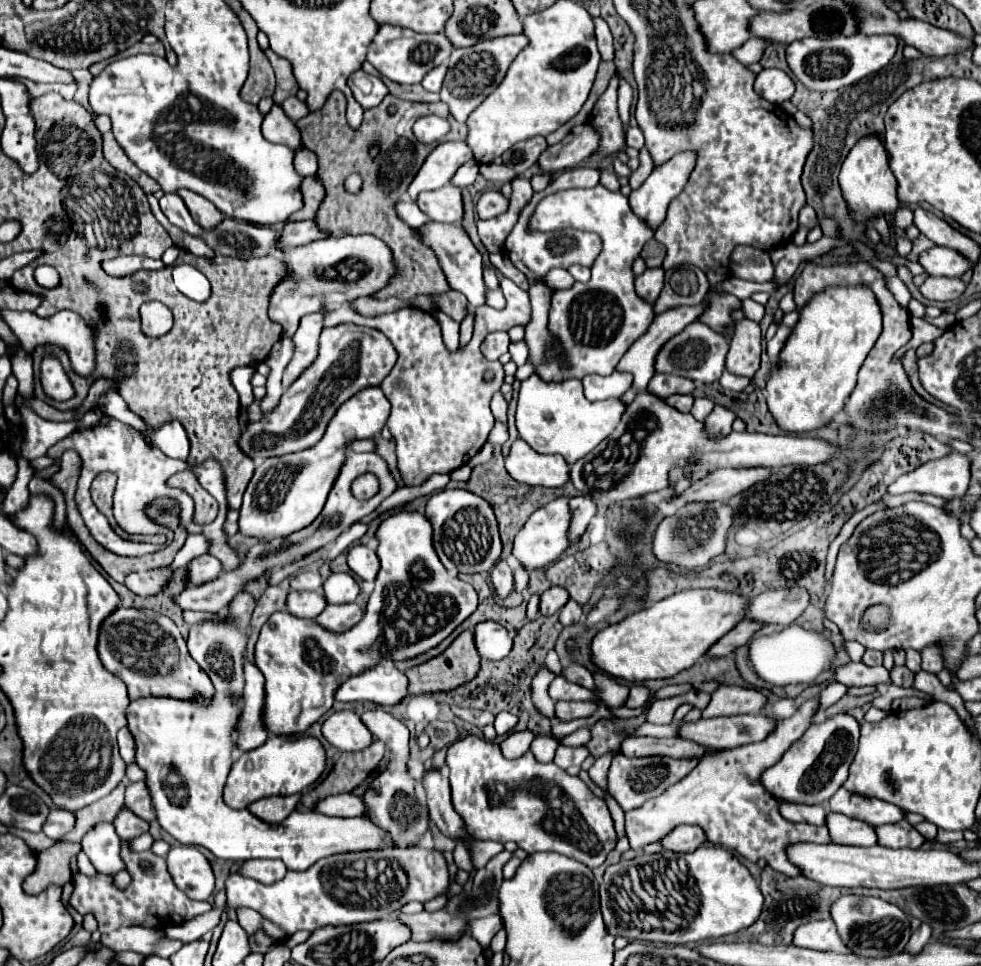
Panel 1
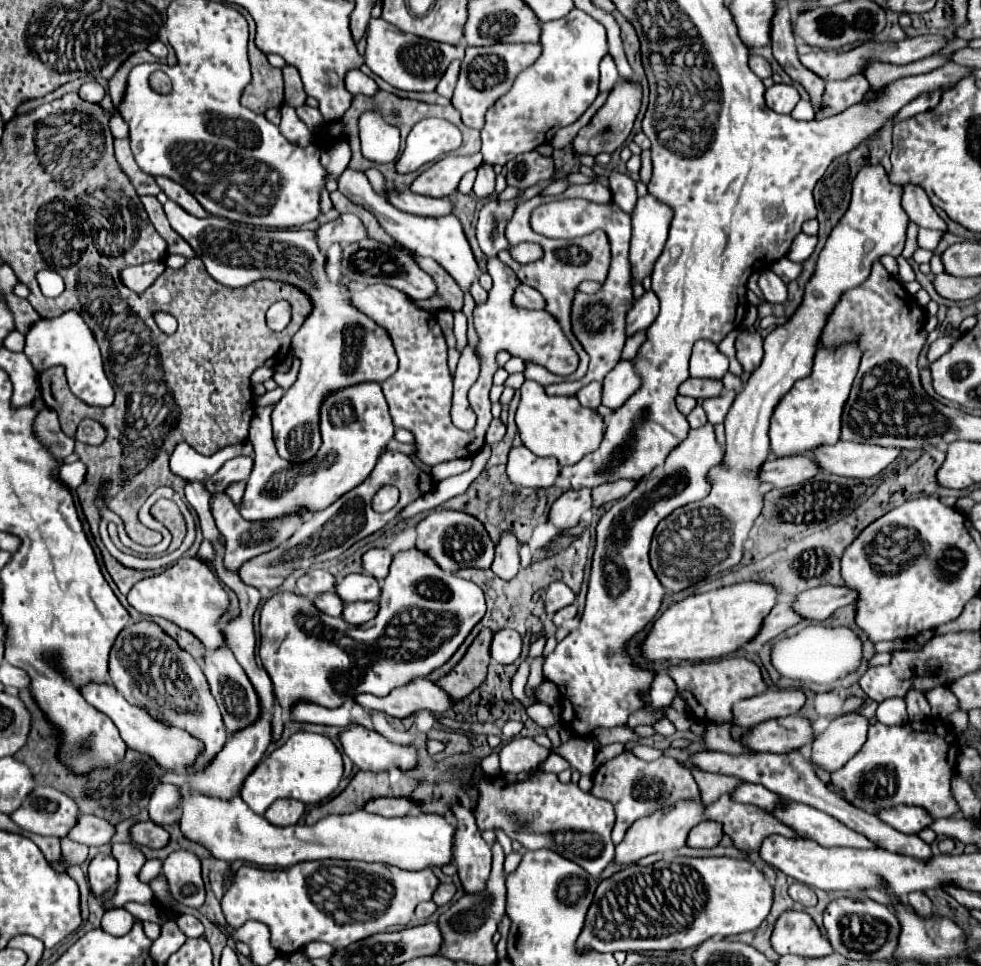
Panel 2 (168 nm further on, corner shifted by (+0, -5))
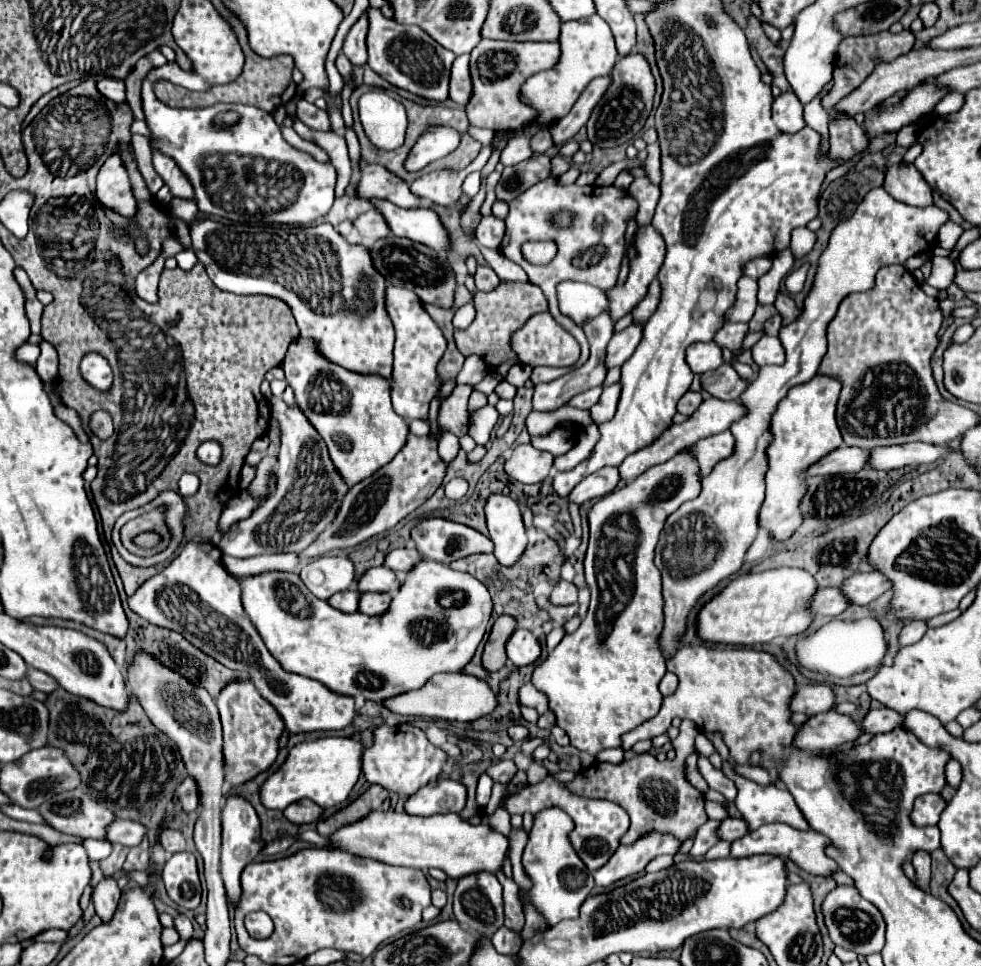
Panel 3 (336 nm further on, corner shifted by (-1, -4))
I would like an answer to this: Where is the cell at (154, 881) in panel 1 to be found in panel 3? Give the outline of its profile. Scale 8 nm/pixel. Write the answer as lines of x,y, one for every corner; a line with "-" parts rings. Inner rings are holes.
263,911
249,913
249,915
245,917
245,927
247,927
247,931
249,931
253,937
259,937
259,939
269,937
269,935
273,933
273,921
271,921
269,915
263,913

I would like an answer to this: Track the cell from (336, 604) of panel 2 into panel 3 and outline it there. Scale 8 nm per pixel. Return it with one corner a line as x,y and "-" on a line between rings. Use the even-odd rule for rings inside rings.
347,589
343,593
335,593
329,599
329,605
333,605
335,609
341,609
343,613
355,613
359,609
359,593
353,589

